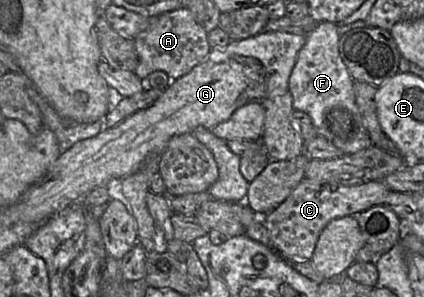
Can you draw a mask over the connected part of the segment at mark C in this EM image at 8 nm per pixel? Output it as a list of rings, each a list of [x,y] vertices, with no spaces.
[[[303,179],[278,207],[262,216],[272,249],[284,259],[311,260],[319,235],[331,220],[357,216],[374,205],[381,205],[389,191],[382,180],[340,185]]]

